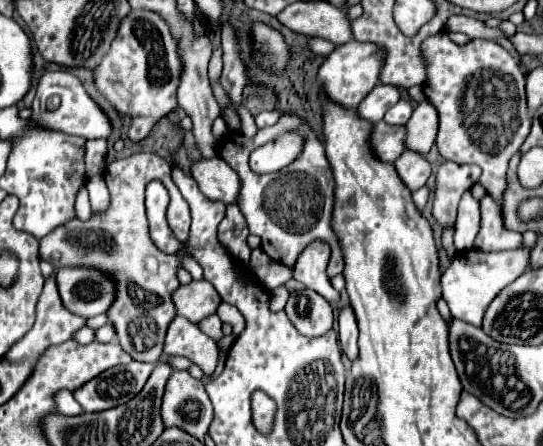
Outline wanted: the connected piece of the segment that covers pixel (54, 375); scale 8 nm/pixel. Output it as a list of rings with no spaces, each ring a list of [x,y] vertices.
[[[73,339],[53,345],[47,349],[47,353],[41,353],[41,359],[37,359],[37,365],[33,367],[33,377],[25,381],[25,387],[19,389],[19,409],[21,409],[21,421],[41,421],[45,413],[53,413],[53,393],[59,389],[77,389],[93,377],[99,375],[115,365],[125,365],[133,361],[129,353],[121,349],[117,343],[100,343],[93,341],[87,345],[75,343]]]

